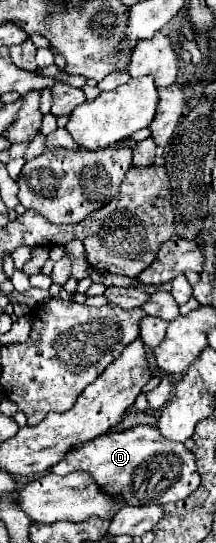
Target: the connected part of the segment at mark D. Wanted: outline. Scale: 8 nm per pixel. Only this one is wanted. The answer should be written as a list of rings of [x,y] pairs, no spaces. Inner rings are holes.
[[[136,426],[124,432],[110,432],[74,446],[56,466],[54,474],[70,474],[74,470],[84,470],[94,476],[94,480],[110,494],[120,492],[130,506],[142,504],[168,504],[186,498],[200,484],[200,474],[194,466],[194,454],[180,442],[166,440],[154,426]]]

